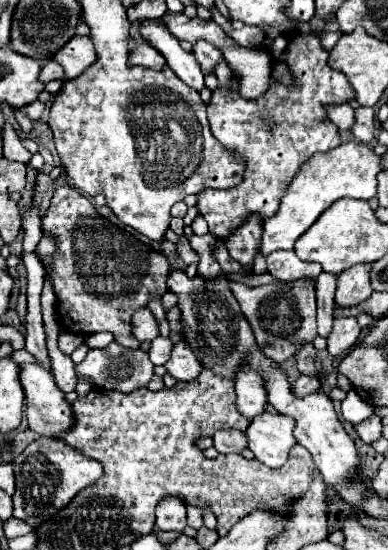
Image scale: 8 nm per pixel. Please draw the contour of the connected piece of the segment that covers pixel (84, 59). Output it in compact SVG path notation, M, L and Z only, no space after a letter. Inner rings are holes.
M75 36L53 58L63 66L65 78L75 78L95 62L95 48L89 36Z

